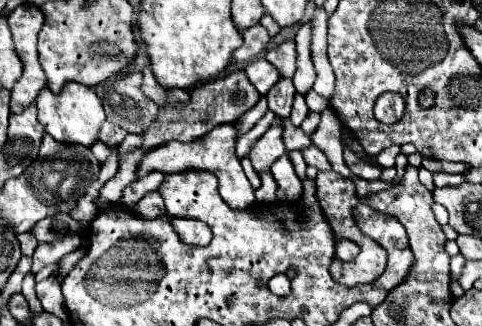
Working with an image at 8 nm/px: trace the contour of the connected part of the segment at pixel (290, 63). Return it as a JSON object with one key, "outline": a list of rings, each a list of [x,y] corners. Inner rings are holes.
{"outline":[[[287,40],[271,50],[267,50],[265,58],[275,66],[279,68],[281,76],[293,76],[295,72],[295,58],[297,58],[297,50],[295,50],[295,40]]]}

